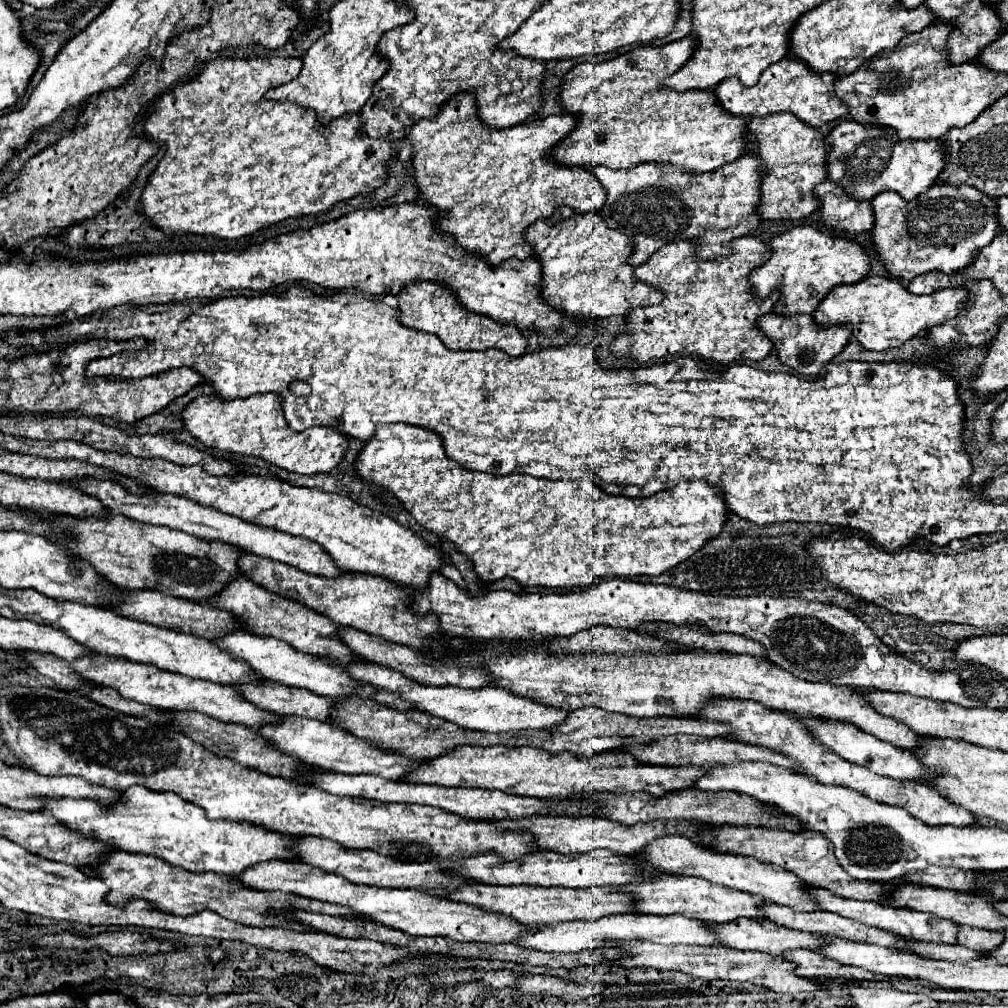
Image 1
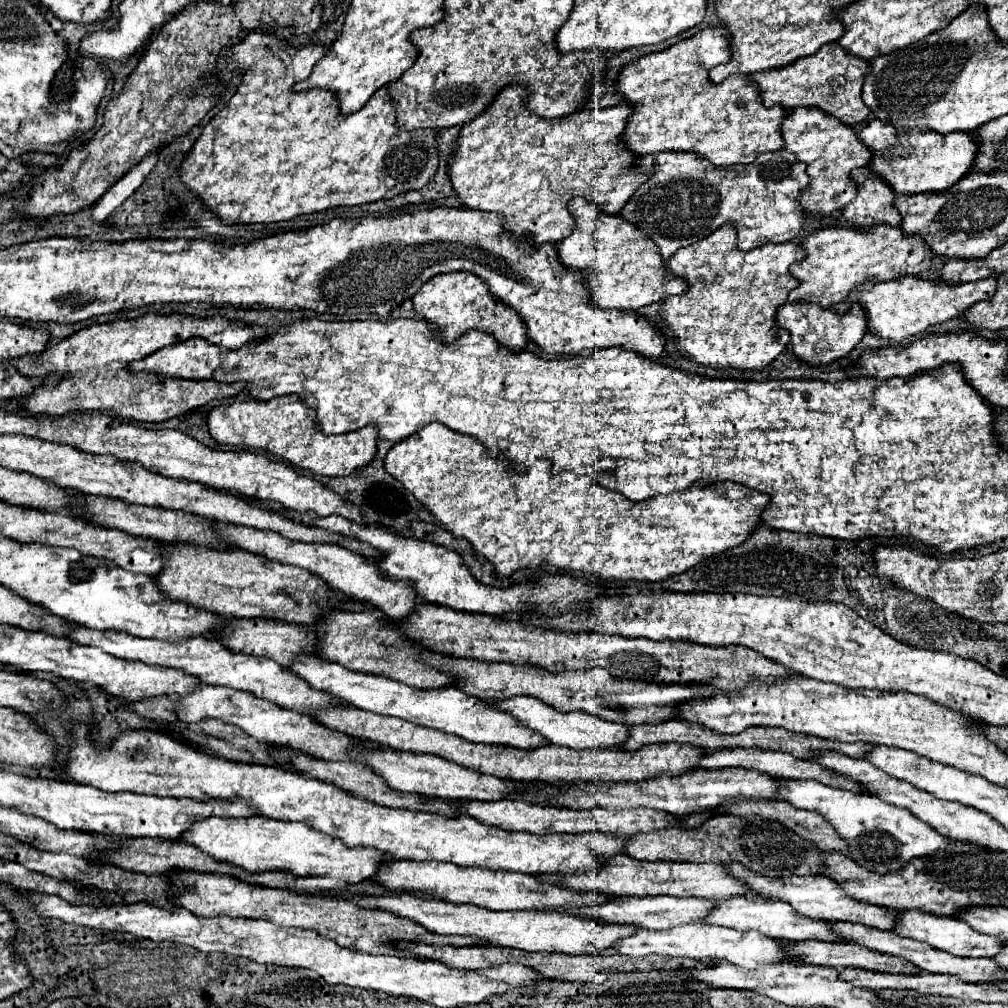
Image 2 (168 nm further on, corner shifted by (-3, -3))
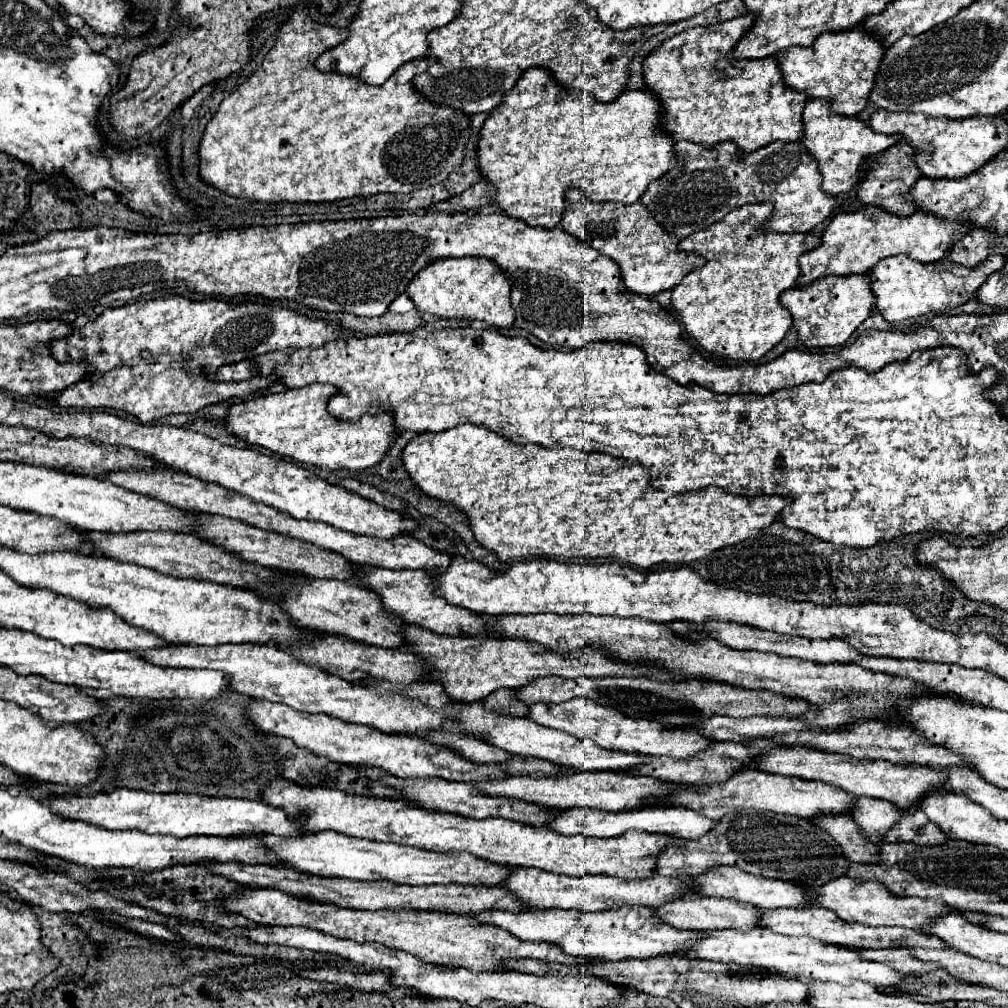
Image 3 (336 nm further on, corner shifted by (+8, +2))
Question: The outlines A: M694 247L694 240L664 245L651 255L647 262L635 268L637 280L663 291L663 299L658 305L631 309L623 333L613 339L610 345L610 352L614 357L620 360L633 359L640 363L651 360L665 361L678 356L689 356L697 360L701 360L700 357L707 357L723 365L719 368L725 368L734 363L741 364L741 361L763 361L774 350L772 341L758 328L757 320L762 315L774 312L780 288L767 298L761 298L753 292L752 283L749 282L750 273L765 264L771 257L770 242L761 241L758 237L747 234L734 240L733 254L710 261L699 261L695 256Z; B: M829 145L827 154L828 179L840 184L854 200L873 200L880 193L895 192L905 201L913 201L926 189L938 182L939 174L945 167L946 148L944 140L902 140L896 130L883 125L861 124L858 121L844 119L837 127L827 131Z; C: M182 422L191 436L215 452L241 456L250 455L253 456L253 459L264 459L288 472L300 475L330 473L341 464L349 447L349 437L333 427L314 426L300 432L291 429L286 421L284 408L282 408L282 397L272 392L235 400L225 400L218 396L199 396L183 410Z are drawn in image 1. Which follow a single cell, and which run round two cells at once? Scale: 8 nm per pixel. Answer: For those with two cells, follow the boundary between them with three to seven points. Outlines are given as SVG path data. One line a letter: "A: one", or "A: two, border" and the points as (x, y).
A: one
B: one
C: one

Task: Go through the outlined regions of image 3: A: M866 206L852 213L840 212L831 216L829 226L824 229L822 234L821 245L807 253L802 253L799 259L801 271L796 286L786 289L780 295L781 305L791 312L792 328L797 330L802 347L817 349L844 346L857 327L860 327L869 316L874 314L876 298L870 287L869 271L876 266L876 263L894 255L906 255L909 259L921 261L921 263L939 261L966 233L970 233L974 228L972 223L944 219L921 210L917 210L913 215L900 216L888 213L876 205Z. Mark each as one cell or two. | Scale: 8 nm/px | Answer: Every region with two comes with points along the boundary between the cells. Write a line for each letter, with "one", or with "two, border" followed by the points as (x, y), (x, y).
A: two, border (868, 271), (847, 275), (827, 275), (807, 284), (796, 286)

